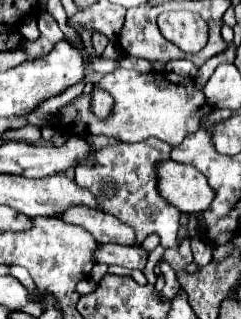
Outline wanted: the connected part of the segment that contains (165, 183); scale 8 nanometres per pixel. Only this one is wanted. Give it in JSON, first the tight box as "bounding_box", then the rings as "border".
{"bounding_box":[157,159,213,213],"border":[[[171,159],[159,161],[157,175],[159,195],[183,213],[201,213],[213,201],[213,189],[207,185],[207,179],[191,165]]]}

